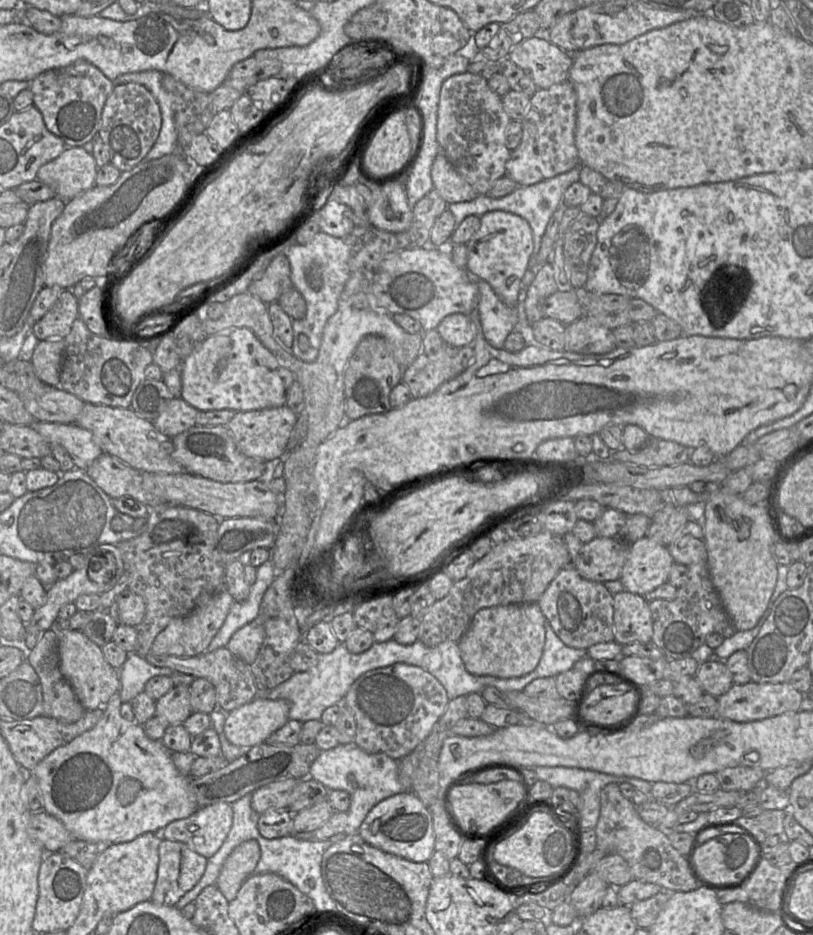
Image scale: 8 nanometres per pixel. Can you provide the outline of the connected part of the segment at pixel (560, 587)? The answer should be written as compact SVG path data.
M563 567L537 605L565 645L587 650L595 644L614 641L613 596L603 583L582 578L574 567Z

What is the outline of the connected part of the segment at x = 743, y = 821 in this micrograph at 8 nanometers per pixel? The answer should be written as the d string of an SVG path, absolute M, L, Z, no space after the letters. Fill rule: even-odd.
M763 810L753 818L737 818L731 826L744 828L741 833L748 835L756 844L763 843L769 836L783 835L786 814L787 810Z

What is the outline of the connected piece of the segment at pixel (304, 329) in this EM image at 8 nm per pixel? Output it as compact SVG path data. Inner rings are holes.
M319 232L306 245L299 245L294 240L282 253L290 263L293 287L300 292L306 303L304 318L292 319L293 343L290 351L303 362L311 363L317 359L324 326L337 311L340 296L351 276L349 247L343 239Z

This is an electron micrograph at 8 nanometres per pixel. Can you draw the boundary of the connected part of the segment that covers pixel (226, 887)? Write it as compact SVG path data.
M251 839L238 845L225 860L215 885L228 902L236 897L244 880L253 873L260 857L259 844Z

